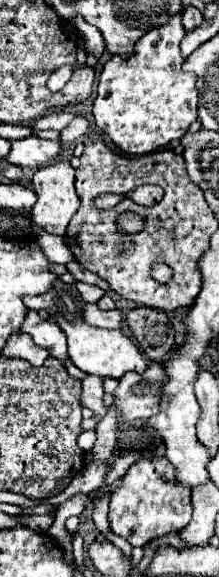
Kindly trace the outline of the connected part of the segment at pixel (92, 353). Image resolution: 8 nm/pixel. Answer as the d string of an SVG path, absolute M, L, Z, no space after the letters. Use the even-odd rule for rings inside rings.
M55 279L51 289L37 297L23 297L23 303L29 309L45 309L49 315L55 317L61 331L67 335L69 345L69 359L87 375L99 375L99 377L113 377L121 379L127 371L143 373L147 369L147 359L141 355L137 345L123 335L123 331L111 331L111 329L99 329L83 323L83 299L79 291L75 291L73 285L63 283L61 279Z

